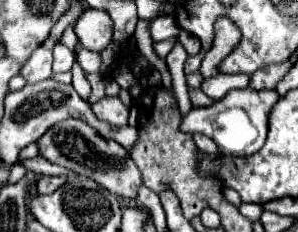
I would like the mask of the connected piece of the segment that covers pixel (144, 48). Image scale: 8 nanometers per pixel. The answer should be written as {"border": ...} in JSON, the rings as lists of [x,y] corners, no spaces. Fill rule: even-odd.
{"border":[[[139,20],[136,25],[134,36],[136,37],[137,48],[150,65],[159,67],[159,71],[163,75],[163,85],[169,87],[171,85],[171,73],[169,73],[165,61],[157,57],[153,51],[153,40],[149,31],[149,23],[151,23],[150,20]]]}

